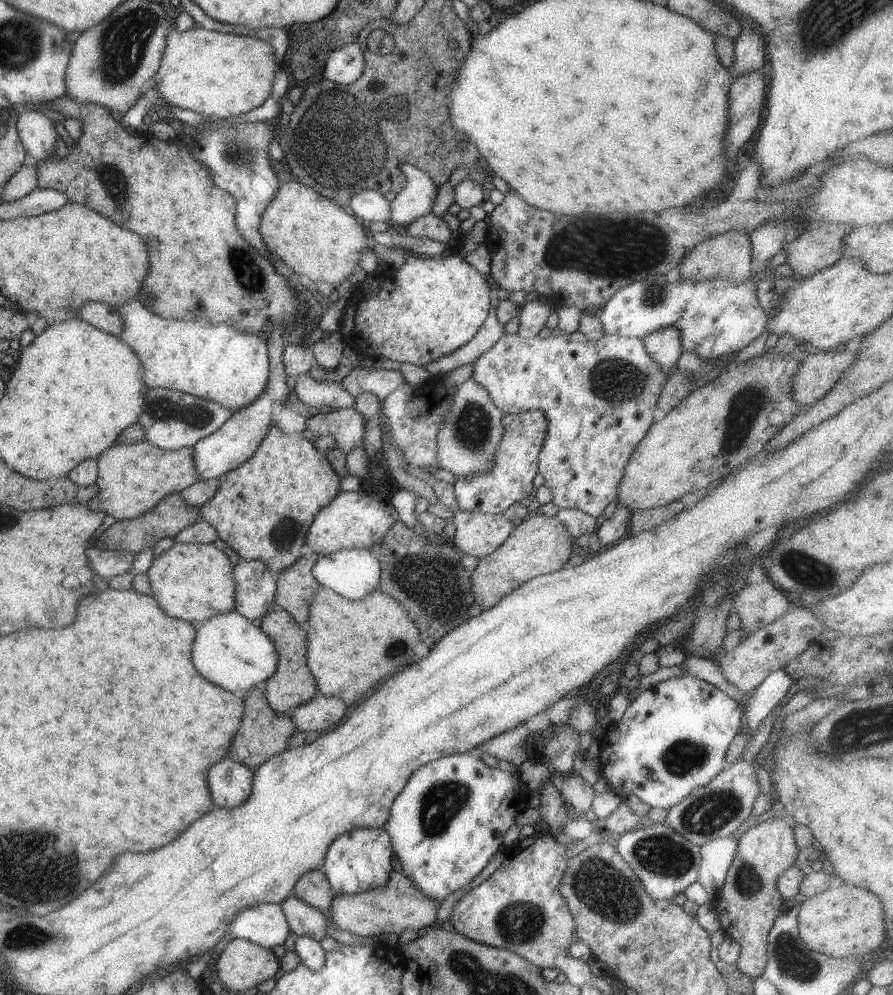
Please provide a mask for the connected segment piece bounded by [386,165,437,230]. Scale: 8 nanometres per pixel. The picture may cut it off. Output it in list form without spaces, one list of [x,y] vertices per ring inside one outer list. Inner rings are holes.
[[[411,165],[404,168],[404,187],[390,201],[388,226],[403,229],[412,220],[431,212],[437,192],[431,177],[425,171],[415,170]]]

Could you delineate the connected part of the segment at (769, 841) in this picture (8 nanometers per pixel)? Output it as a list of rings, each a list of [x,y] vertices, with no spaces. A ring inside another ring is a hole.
[[[768,818],[749,827],[739,838],[736,851],[726,870],[718,898],[709,900],[719,926],[728,938],[740,946],[736,968],[750,977],[762,974],[766,963],[767,935],[782,908],[782,896],[776,887],[780,874],[793,866],[798,855],[789,818]]]

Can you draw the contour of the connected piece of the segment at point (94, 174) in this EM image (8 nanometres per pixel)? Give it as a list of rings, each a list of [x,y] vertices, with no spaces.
[[[67,95],[50,100],[46,108],[80,120],[82,129],[65,158],[53,154],[44,161],[33,162],[37,171],[37,187],[59,191],[69,203],[83,205],[109,218],[113,224],[139,234],[147,242],[149,274],[142,280],[137,300],[149,312],[162,319],[191,320],[185,318],[185,312],[189,312],[195,318],[207,318],[207,322],[211,320],[215,325],[223,323],[249,335],[269,333],[278,323],[286,327],[288,322],[293,322],[297,308],[293,290],[265,257],[259,252],[253,256],[253,248],[237,234],[233,222],[235,199],[228,192],[213,188],[205,166],[191,156],[188,148],[173,139],[162,141],[149,132],[126,131],[104,106],[81,104]]]

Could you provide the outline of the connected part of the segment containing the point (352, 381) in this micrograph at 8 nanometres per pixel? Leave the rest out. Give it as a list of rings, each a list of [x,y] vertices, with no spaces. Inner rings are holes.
[[[357,365],[342,378],[340,385],[353,398],[361,392],[372,392],[381,403],[383,398],[401,383],[405,383],[405,380],[399,371],[363,368]]]

